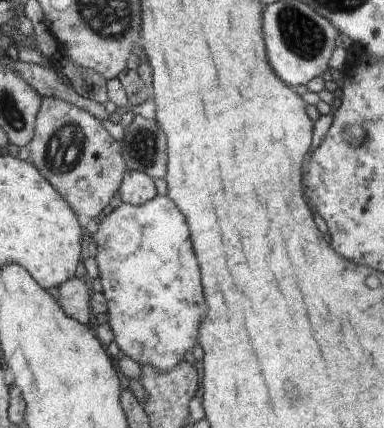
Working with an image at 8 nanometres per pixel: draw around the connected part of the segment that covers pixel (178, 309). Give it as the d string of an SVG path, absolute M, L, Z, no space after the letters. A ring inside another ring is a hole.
M158 194L142 205L117 206L98 222L97 232L91 236L97 246L95 259L108 308L108 325L121 355L127 355L140 366L151 365L160 373L172 371L197 344L197 330L205 314L199 266L183 214L167 196Z

